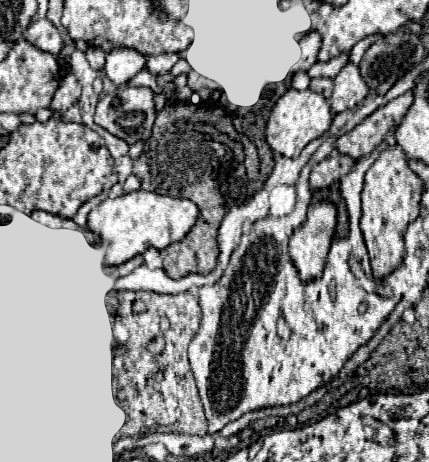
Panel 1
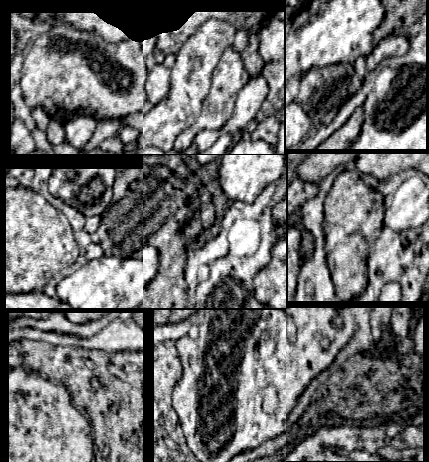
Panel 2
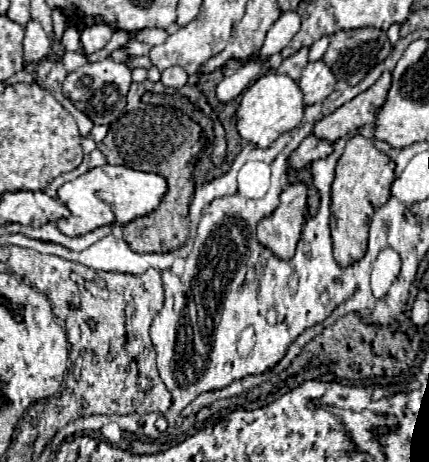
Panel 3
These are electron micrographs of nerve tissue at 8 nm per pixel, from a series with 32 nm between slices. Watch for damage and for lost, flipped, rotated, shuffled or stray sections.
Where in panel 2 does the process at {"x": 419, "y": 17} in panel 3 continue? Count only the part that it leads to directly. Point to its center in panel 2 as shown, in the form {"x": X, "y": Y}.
{"x": 391, "y": 47}

